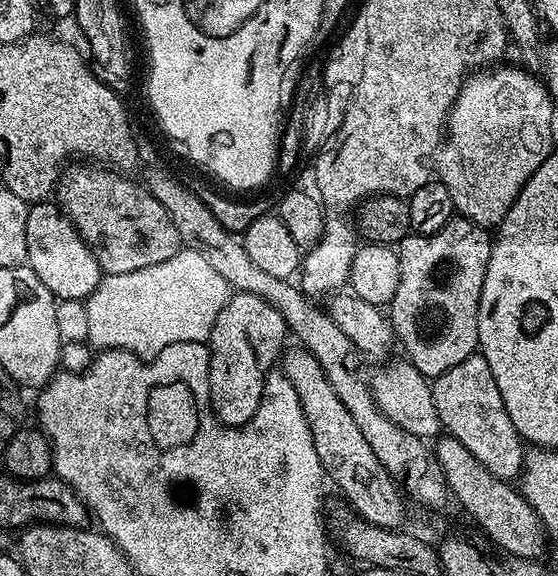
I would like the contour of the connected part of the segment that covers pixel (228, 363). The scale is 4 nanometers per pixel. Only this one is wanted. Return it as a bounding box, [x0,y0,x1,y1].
[210,291,287,427]

